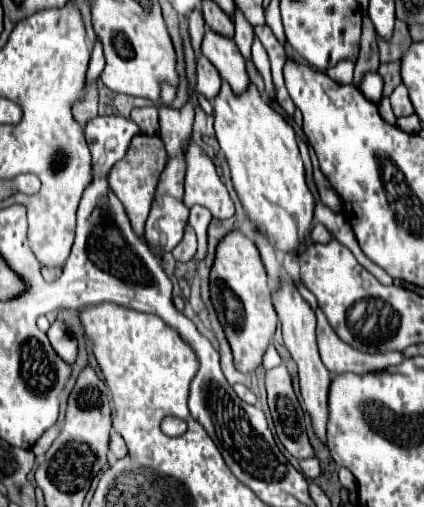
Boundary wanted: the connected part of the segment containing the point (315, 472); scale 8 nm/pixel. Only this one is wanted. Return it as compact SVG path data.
M307 458L307 460L301 460L301 470L303 474L309 478L309 480L315 480L321 476L321 466L319 466L319 460L317 458Z

